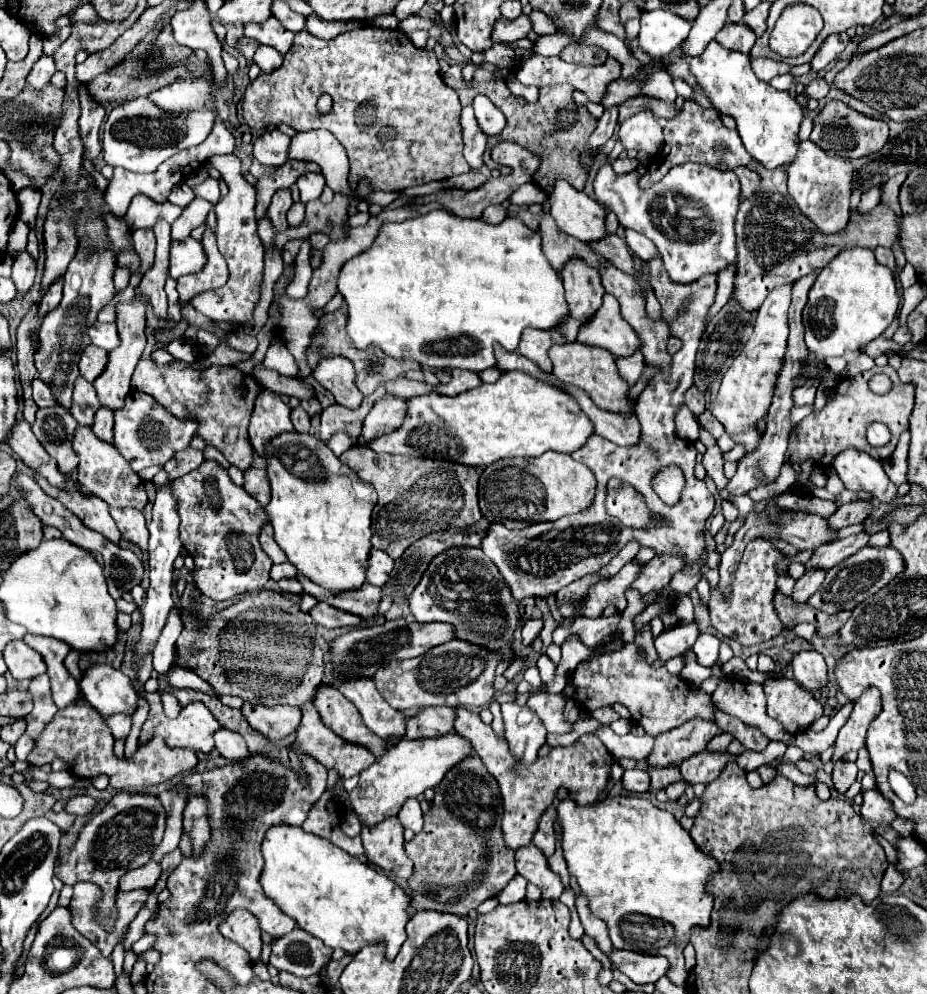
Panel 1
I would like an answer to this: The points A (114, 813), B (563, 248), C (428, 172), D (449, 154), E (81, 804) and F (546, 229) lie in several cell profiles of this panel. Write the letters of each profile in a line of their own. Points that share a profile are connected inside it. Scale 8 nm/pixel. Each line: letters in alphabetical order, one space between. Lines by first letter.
A
B F
C D
E

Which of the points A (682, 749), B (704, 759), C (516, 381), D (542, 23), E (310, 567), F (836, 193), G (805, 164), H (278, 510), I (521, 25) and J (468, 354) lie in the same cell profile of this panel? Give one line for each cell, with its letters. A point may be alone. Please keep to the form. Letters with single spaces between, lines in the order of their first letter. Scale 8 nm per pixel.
A
B
C
D
E H
F G
I
J

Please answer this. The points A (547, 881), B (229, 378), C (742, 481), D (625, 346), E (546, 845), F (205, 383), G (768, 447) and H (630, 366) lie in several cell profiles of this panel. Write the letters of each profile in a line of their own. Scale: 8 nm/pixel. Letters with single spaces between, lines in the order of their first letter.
A
B F
C G
D
E
H

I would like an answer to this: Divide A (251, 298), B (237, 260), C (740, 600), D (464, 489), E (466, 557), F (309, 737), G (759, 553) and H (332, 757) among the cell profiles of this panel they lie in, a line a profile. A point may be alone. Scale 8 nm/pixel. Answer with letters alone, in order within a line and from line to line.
A B
C G
D
E
F H

